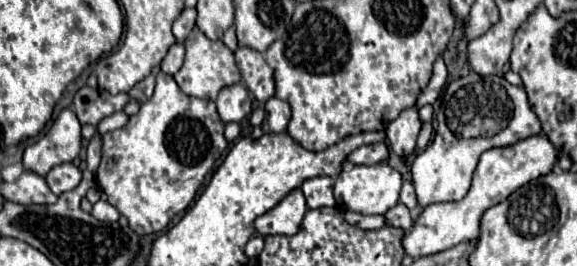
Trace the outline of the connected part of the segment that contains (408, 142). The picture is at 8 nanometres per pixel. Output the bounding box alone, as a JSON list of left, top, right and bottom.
[387,107,421,155]

